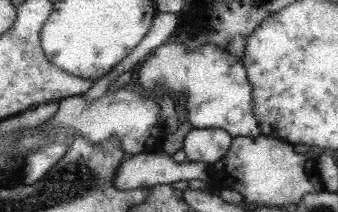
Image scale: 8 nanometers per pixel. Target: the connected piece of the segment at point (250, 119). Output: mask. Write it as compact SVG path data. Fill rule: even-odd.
M176 32L170 35L162 45L151 49L150 57L142 63L138 72L138 83L142 90L149 93L165 91L175 100L184 95L186 99L184 109L186 119L196 129L216 129L226 131L231 138L254 138L261 134L258 120L254 116L254 100L252 100L252 87L247 79L247 71L241 61L227 51L218 49L214 44L201 44L190 51L185 50L184 43L178 39Z

